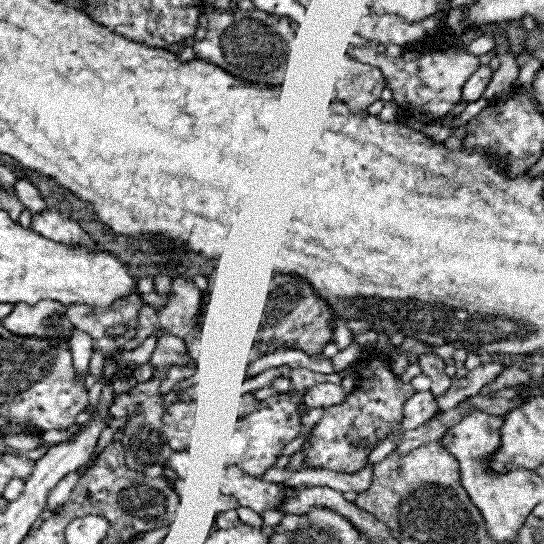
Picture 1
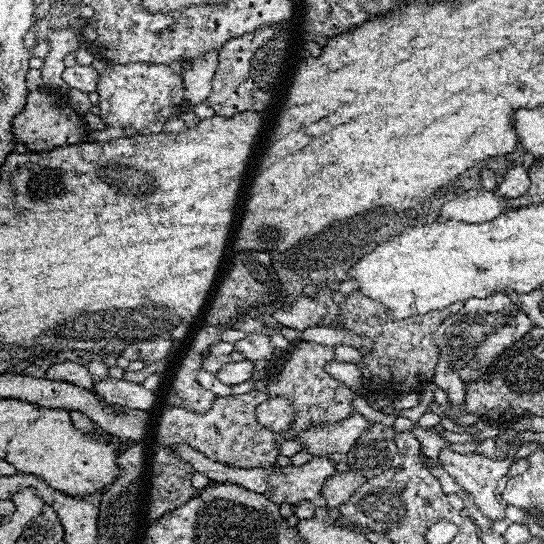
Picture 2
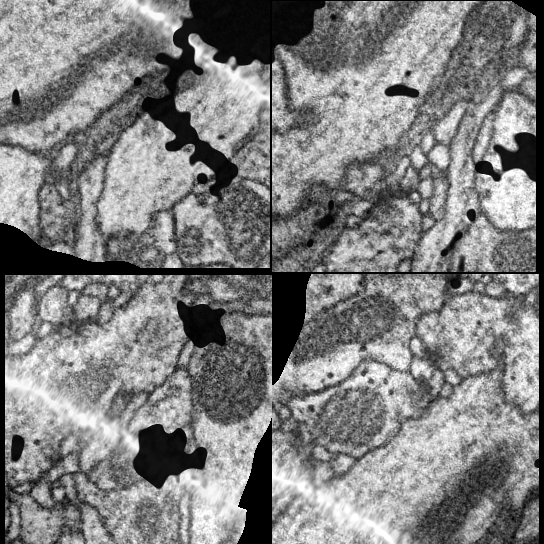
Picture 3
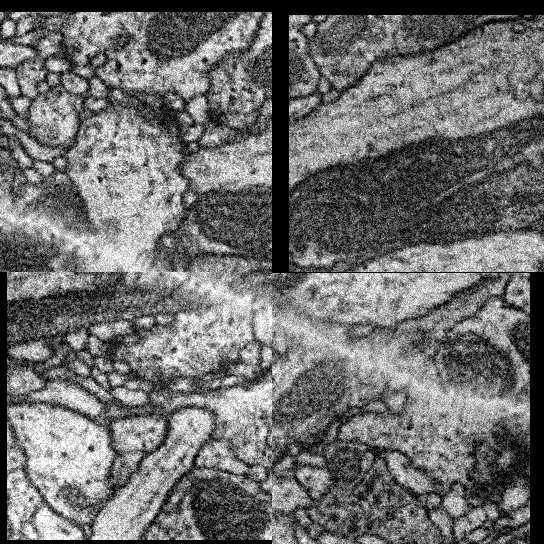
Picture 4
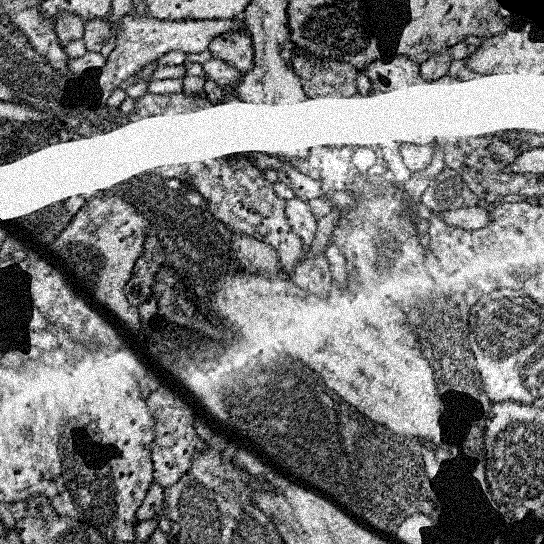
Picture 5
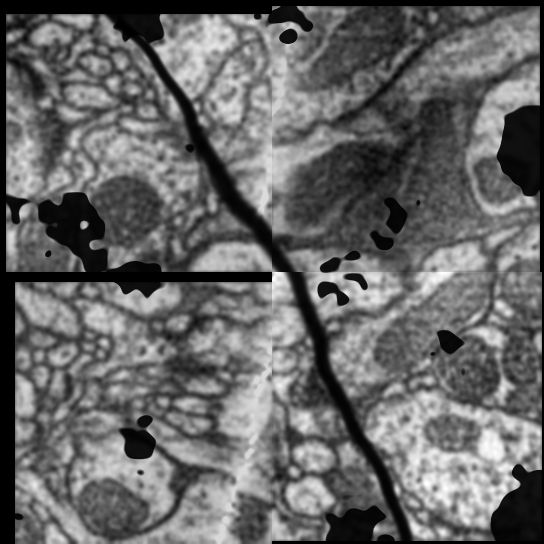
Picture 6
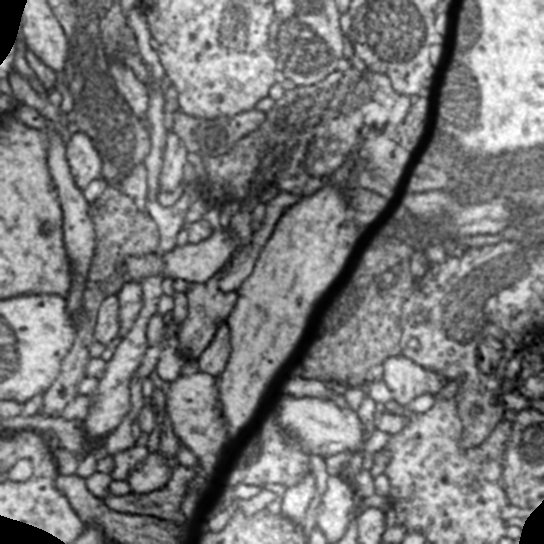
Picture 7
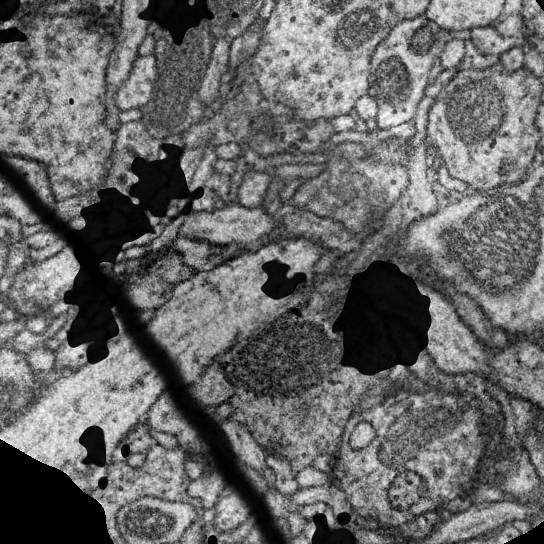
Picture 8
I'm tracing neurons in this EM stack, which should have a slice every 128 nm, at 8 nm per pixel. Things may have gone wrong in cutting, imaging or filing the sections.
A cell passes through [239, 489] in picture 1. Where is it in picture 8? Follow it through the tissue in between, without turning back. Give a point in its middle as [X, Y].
[138, 87]

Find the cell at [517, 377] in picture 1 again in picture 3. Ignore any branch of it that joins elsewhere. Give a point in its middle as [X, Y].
[444, 131]

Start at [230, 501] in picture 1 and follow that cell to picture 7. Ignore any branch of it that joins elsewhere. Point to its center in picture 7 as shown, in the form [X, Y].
[133, 185]

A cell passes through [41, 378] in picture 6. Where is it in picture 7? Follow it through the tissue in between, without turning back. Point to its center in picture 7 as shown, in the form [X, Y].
[97, 483]

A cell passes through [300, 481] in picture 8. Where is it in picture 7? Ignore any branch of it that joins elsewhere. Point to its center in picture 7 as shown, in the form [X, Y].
[376, 390]

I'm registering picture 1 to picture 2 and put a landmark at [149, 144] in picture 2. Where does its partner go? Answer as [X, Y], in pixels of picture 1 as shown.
[418, 142]

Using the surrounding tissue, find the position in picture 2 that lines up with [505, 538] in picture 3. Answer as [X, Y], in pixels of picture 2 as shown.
[260, 242]

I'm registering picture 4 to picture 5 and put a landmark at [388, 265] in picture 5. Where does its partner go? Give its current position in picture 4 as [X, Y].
[336, 365]

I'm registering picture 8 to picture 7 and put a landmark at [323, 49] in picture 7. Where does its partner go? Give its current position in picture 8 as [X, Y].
[411, 95]

